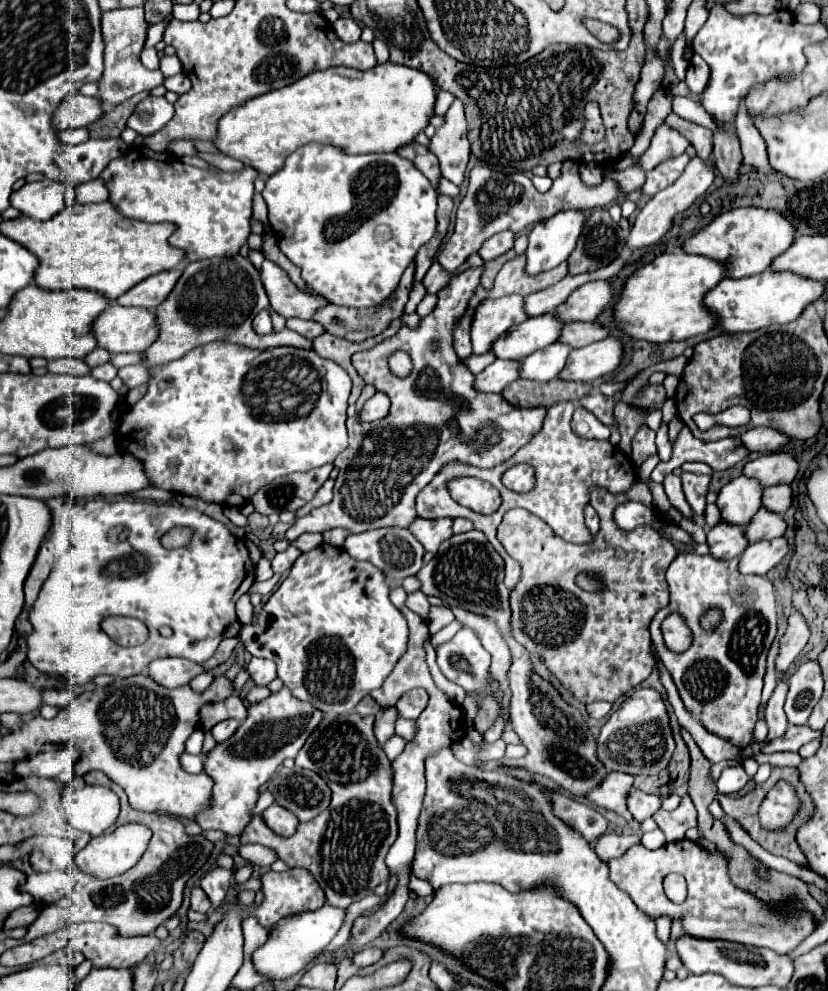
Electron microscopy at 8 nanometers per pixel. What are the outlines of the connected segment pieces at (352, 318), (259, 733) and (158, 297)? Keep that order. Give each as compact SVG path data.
M415 263L407 267L395 293L389 299L385 299L383 305L379 307L371 307L367 311L367 309L351 309L351 307L339 307L329 303L327 307L317 311L315 321L319 321L327 333L333 333L345 339L353 333L377 335L389 325L391 319L403 315L403 307L407 303L407 295L413 285L413 275L415 275Z
M283 687L261 703L249 707L247 719L241 723L237 733L227 741L217 745L205 759L205 773L213 777L213 807L207 815L199 815L197 823L201 829L217 829L225 835L241 835L243 827L251 821L251 807L259 797L259 787L271 779L271 775L281 767L283 759L295 759L299 749L305 745L307 737L317 729L323 711L315 709L309 701L293 697L293 693Z
M169 269L165 273L147 277L143 283L137 283L131 291L123 293L117 299L117 303L129 307L145 307L153 311L163 303L163 299L167 299L179 277L181 277L181 269Z

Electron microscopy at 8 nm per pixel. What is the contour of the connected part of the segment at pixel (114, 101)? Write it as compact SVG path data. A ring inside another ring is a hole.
M143 7L135 9L113 9L101 13L101 35L105 41L105 69L97 81L99 93L97 97L105 107L115 107L125 99L133 97L141 91L151 91L153 87L163 83L161 71L151 71L141 65L141 49L147 39L147 21L143 17Z

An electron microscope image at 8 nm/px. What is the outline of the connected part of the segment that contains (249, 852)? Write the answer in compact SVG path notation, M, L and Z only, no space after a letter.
M253 843L241 845L241 847L239 847L239 855L241 855L247 863L259 865L259 867L269 867L269 865L277 859L277 855L275 855L271 849L263 847L263 845L253 845Z

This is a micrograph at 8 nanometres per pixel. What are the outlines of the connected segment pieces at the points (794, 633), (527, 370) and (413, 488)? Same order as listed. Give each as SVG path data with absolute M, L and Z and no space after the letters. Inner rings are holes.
M793 611L789 615L789 625L783 637L779 639L779 653L775 657L775 669L779 673L785 673L789 665L801 655L803 647L807 645L807 639L809 639L807 623L803 623L803 617L797 611Z
M551 343L531 353L519 365L519 379L529 379L529 381L555 379L563 369L563 363L567 361L567 353L569 353L569 347L563 347L561 343Z
M481 267L467 269L453 277L449 287L437 293L439 301L435 309L415 329L403 325L393 337L351 357L363 381L391 399L389 415L373 423L347 427L349 447L335 459L339 475L335 479L333 499L297 519L285 534L289 541L303 533L325 533L335 527L345 527L353 533L379 527L409 527L411 519L417 517L415 497L425 487L425 461L443 465L463 461L491 469L507 461L539 431L545 409L519 411L505 403L499 393L475 393L475 387L471 387L473 375L467 367L459 365L459 357L451 347L455 321L465 313L467 301L479 285L481 271ZM395 351L405 351L411 357L413 371L405 379L393 375L389 369L387 359Z

